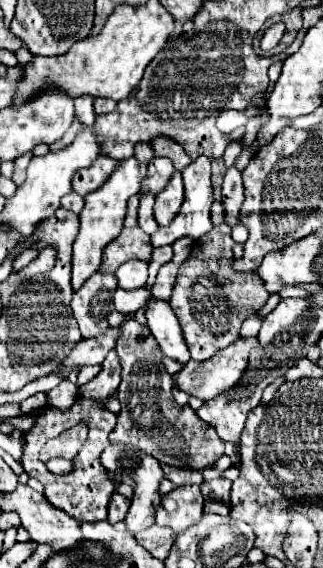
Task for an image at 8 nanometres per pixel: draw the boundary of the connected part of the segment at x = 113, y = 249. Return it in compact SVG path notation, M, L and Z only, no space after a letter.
M132 196L128 200L128 214L126 214L126 220L124 220L124 228L122 228L120 236L106 246L100 272L114 274L118 266L122 266L126 260L132 260L132 258L150 262L152 250L154 250L150 236L136 224L138 222L138 216L136 216L138 198L140 196Z

